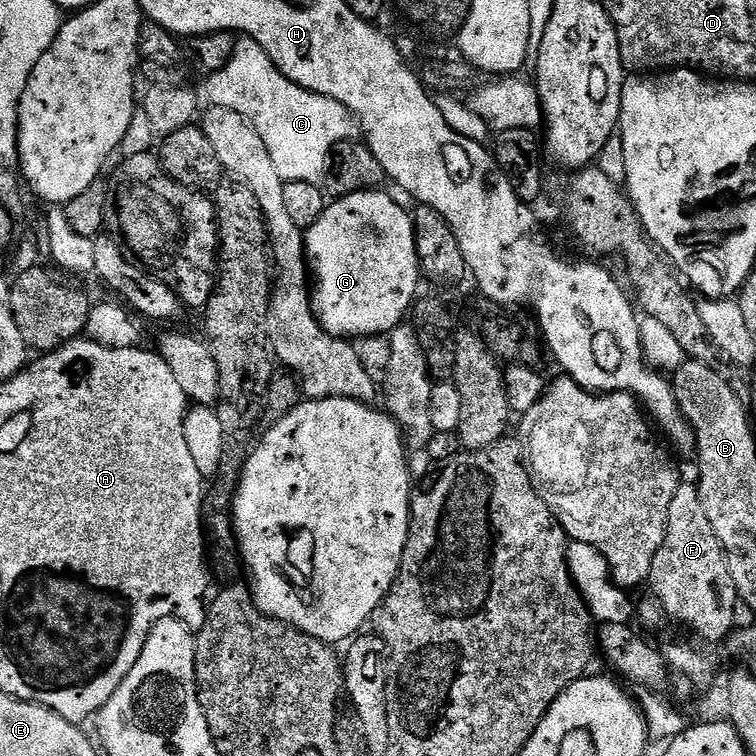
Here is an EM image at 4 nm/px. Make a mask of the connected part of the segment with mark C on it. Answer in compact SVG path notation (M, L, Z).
M240 38L236 42L236 50L230 62L222 70L211 73L212 96L215 107L234 110L250 121L256 128L257 134L262 138L268 153L270 154L276 172L280 179L305 180L311 184L320 184L322 169L326 161L332 155L332 149L336 145L349 139L348 132L354 126L353 117L344 105L329 96L320 96L317 92L311 92L305 88L299 88L290 78L281 74L280 68L270 58L270 54L257 40Z

